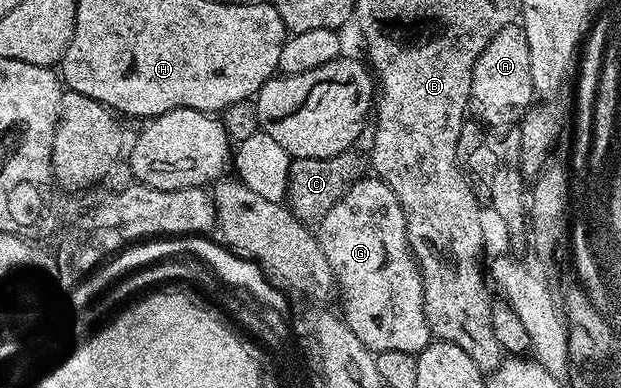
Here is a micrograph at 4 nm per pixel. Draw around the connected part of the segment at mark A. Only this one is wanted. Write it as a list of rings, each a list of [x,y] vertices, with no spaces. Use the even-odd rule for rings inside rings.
[[[522,28],[500,29],[485,49],[481,51],[478,59],[475,60],[475,69],[471,72],[470,112],[487,127],[511,125],[514,121],[516,124],[522,122],[523,117],[532,108],[531,97],[533,98],[533,90],[531,88],[531,76],[529,75],[529,43],[525,39]]]

